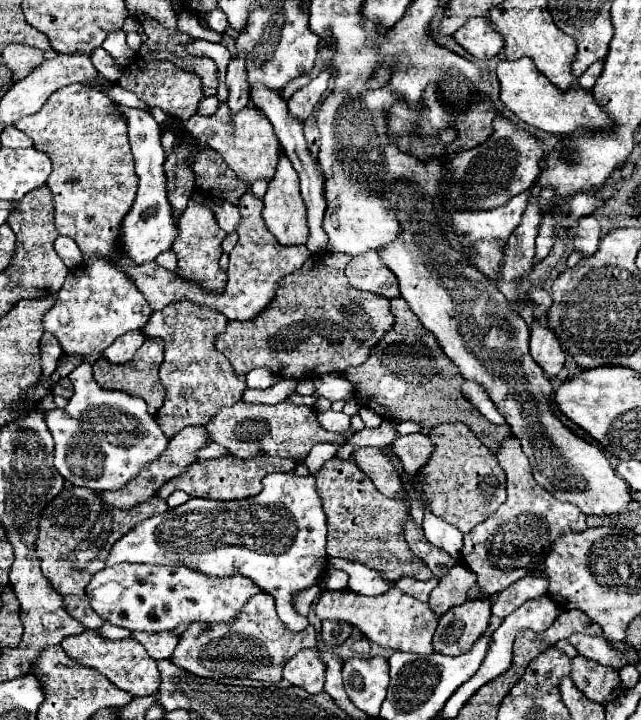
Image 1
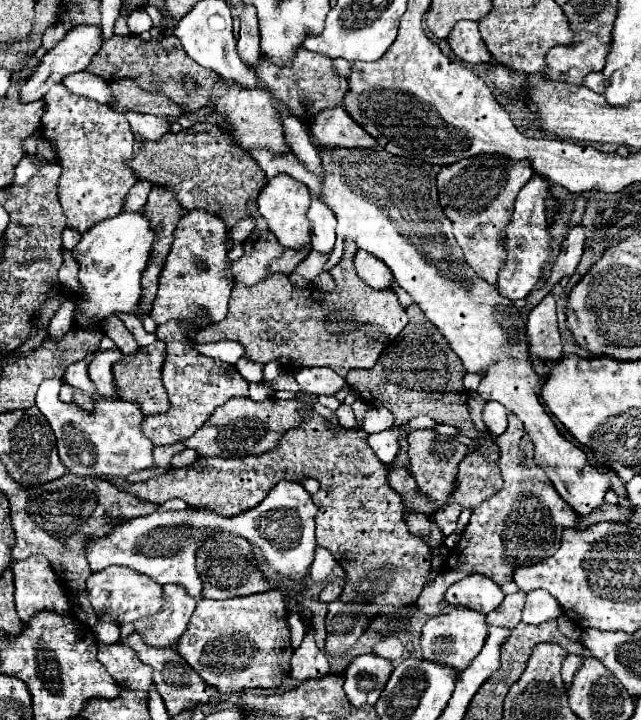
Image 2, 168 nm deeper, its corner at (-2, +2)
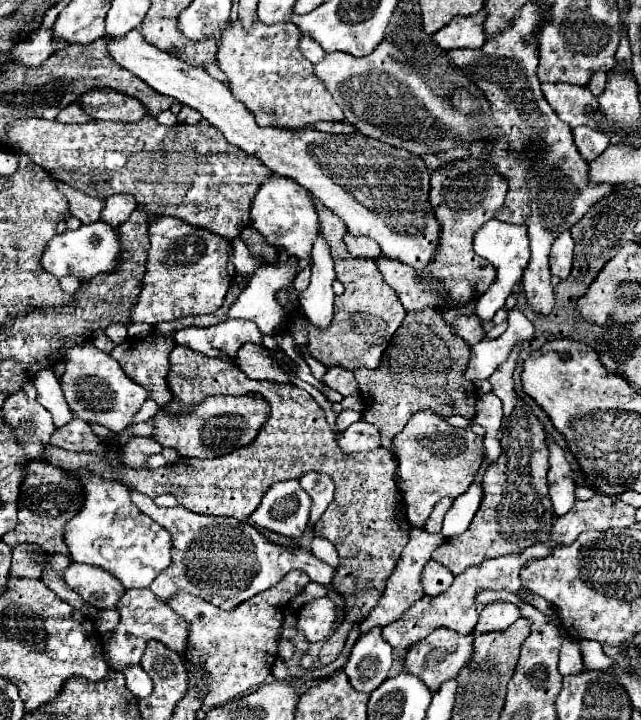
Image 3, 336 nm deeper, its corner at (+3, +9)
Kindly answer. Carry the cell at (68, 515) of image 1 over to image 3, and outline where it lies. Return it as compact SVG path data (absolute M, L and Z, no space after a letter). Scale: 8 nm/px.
M32 462L26 468L26 480L20 490L20 502L18 502L18 524L14 530L6 532L2 538L8 546L18 546L24 542L38 544L44 552L54 554L68 554L68 548L64 544L64 524L80 510L82 506L82 486L72 480L64 478L62 470L48 462Z

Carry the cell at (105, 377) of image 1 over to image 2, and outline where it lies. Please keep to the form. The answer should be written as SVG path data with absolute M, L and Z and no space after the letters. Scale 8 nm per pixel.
M155 341L147 347L139 347L135 353L127 355L123 361L113 365L115 389L117 389L119 397L141 403L143 415L157 415L157 413L165 413L169 409L169 399L167 399L165 387L161 383L163 361L165 361L165 345L163 345L163 341Z

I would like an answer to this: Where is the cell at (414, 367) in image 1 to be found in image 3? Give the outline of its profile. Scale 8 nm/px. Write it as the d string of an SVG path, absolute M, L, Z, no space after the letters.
M424 308L418 312L408 312L390 340L380 368L354 370L366 404L362 420L376 426L382 446L392 450L394 434L398 434L406 426L408 418L418 410L430 408L440 416L458 414L464 418L474 418L478 394L474 382L464 378L468 360L470 346L450 330L438 310Z

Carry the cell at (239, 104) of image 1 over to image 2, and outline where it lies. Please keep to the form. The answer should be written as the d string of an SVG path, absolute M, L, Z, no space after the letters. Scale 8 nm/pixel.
M245 5L241 9L239 19L241 19L241 29L239 29L239 39L237 39L237 53L245 65L255 67L257 61L261 59L257 13L251 5Z

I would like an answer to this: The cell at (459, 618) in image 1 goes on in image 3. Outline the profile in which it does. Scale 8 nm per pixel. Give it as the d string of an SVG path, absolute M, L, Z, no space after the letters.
M434 630L426 640L418 642L416 646L412 646L412 650L408 650L406 658L404 658L404 670L408 674L414 674L418 678L422 678L422 682L428 686L428 690L432 690L432 694L436 694L442 686L442 682L454 678L470 660L472 656L472 640L474 634L468 636L460 636L454 630Z

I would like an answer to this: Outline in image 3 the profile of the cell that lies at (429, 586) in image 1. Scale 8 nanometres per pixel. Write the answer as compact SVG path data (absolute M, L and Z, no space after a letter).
M516 346L508 354L508 358L496 368L496 372L488 378L492 384L492 392L502 400L504 406L504 418L502 418L504 436L500 440L502 456L496 464L492 464L486 470L482 480L484 500L468 530L454 538L446 538L444 544L438 546L438 550L434 550L432 556L436 562L444 564L454 576L462 574L462 570L474 564L484 562L486 558L514 554L526 550L536 542L546 542L546 536L550 534L554 522L550 510L548 484L546 484L546 472L550 468L546 432L542 422L530 410L530 406L514 392L512 372L516 368L518 354L520 348Z

